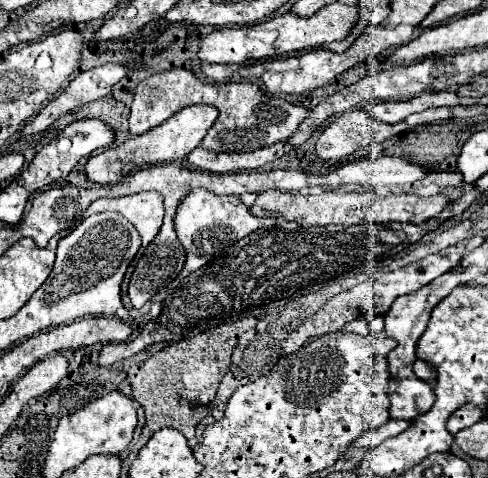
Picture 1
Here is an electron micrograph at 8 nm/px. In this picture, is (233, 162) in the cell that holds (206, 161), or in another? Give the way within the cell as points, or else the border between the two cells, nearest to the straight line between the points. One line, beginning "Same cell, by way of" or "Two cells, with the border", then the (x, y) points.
Same cell, by way of (219, 166)

